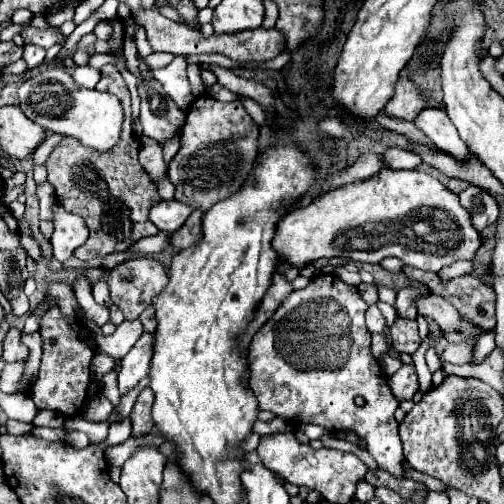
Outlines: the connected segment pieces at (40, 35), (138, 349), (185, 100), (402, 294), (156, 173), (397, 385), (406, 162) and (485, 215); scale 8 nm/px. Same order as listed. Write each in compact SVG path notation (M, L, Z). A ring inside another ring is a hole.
M24 26L20 36L24 38L26 44L32 42L32 44L38 44L38 46L44 46L44 48L50 48L56 42L64 42L64 36L60 34L60 30L38 30L38 28L32 28L32 26Z
M142 334L132 346L130 354L122 358L122 368L118 374L120 396L126 396L134 386L148 374L148 360L152 358L152 334Z
M176 56L166 68L154 70L154 78L164 86L166 94L170 94L170 98L178 104L178 108L186 110L188 104L192 102L192 94L190 94L190 84L186 78L186 60L182 56Z
M408 286L408 288L402 288L402 290L398 290L398 294L396 294L396 304L394 304L394 308L396 308L396 312L398 312L398 316L404 316L404 318L416 318L416 306L412 304L412 296L416 296L416 292L424 292L424 288L412 288L412 286Z
M140 138L140 140L142 140L140 166L144 168L150 180L158 182L166 176L166 162L162 158L162 146L156 140L148 140L148 138Z
M404 364L396 374L388 378L388 384L398 400L410 400L420 388L414 364Z
M388 148L382 154L382 164L386 168L416 168L422 160L408 150L398 150L398 148Z
M472 184L464 192L460 192L460 204L470 212L476 230L484 230L500 216L500 206L496 204L496 198Z

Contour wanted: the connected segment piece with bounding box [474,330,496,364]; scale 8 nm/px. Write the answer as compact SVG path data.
M494 330L482 334L482 338L476 342L476 348L474 348L474 362L482 362L492 350L494 350Z

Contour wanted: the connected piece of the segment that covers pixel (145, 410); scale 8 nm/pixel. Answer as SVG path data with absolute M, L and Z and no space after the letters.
M146 388L138 394L136 404L132 408L130 420L132 420L132 436L144 436L152 430L152 418L150 418L150 408L152 408L152 392L148 392Z

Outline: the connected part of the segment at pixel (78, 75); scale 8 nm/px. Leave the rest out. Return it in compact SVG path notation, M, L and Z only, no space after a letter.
M76 66L72 78L80 84L80 86L86 86L86 88L94 88L100 80L100 72L96 68L90 68L90 66Z

